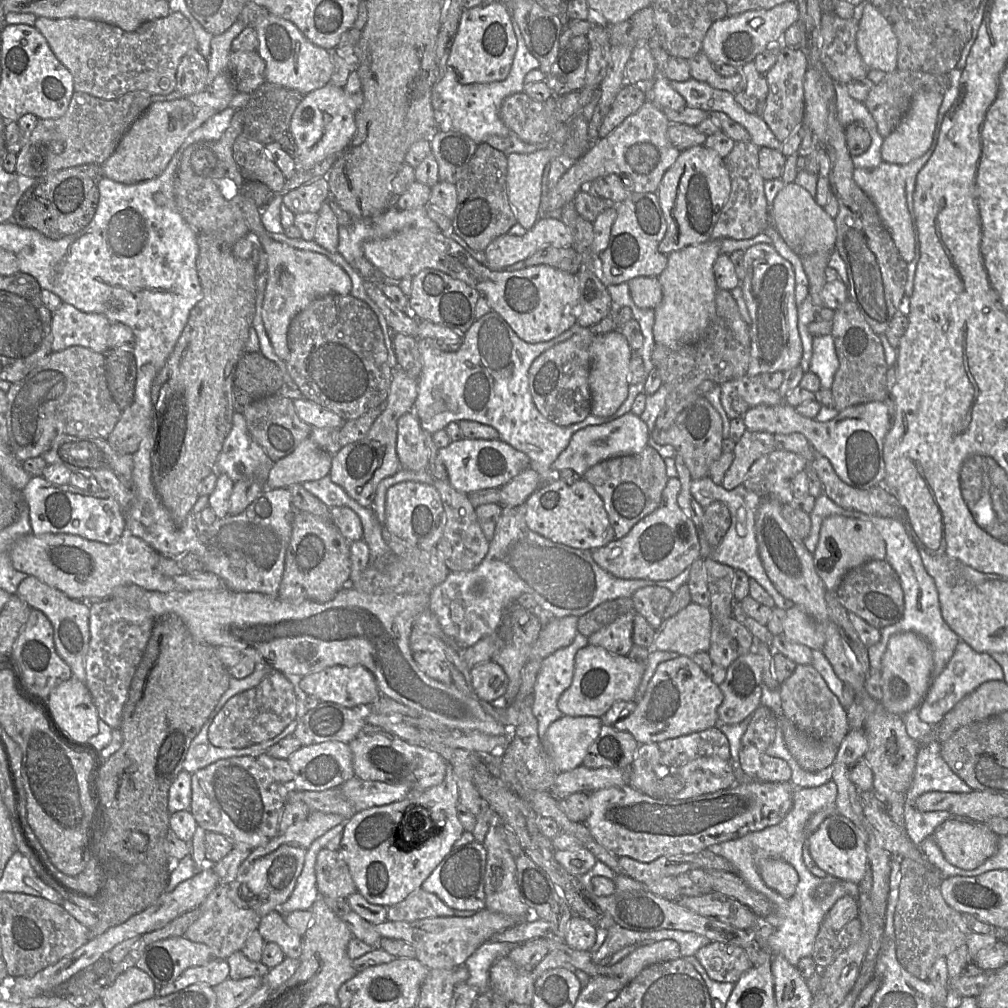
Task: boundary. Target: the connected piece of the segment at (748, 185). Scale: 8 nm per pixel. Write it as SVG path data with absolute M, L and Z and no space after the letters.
M738 141L724 159L731 180L731 192L714 227L712 238L750 239L763 233L771 224L764 191L765 179L759 170L759 149L760 147L751 141Z

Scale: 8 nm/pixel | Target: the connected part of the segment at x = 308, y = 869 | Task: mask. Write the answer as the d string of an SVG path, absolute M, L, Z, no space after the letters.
M344 820L342 823L331 828L311 844L292 894L286 902L276 909L282 916L296 910L311 910L313 903L320 897L315 874L317 854L319 850L326 848L330 840L342 833L346 821Z

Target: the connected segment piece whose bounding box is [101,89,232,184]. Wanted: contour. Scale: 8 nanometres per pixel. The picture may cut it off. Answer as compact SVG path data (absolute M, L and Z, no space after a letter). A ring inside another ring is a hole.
M210 89L171 101L153 102L130 126L114 153L101 164L104 178L138 184L160 176L187 136L229 106L232 98L216 97Z

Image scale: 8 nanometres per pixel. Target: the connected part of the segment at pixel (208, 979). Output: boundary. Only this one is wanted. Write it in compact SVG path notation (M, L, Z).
M212 959L204 965L186 969L175 981L161 987L157 991L157 996L167 996L192 984L202 983L215 987L229 978L229 971L230 967L226 960Z

